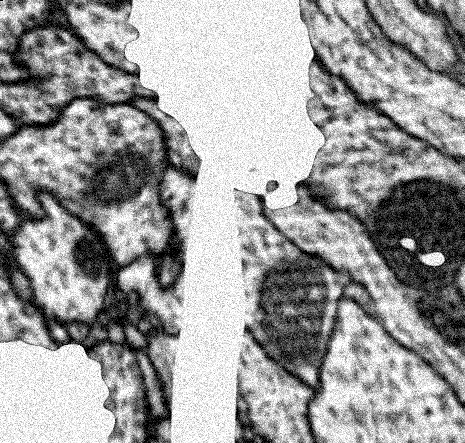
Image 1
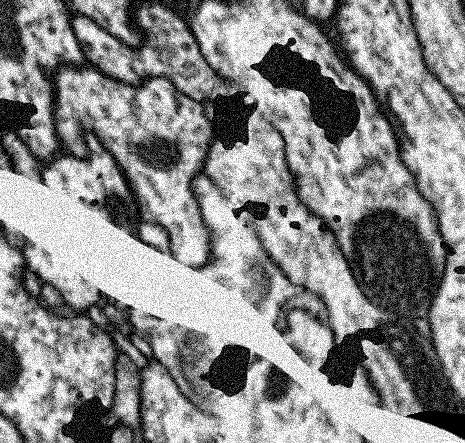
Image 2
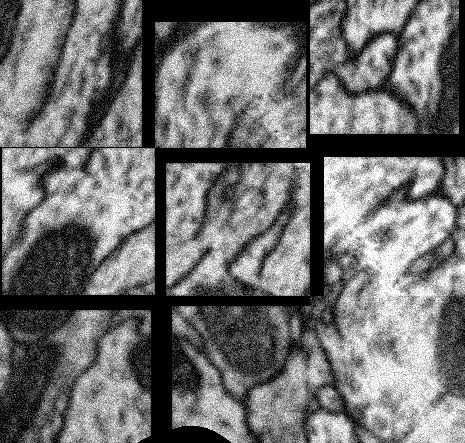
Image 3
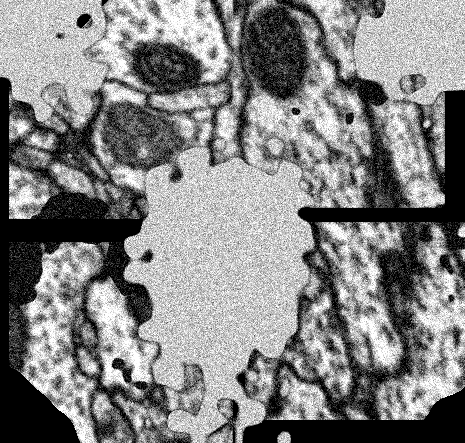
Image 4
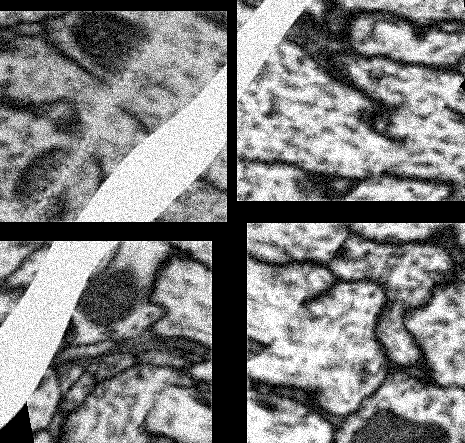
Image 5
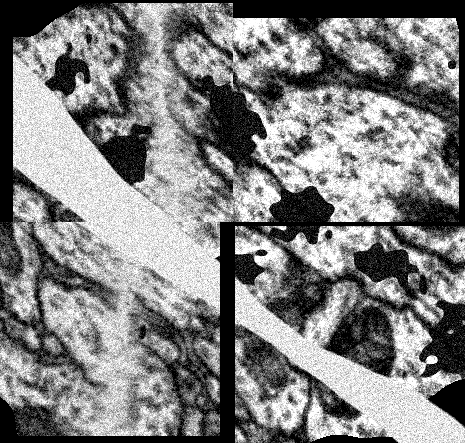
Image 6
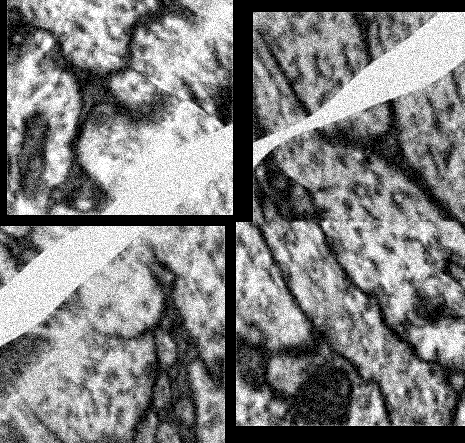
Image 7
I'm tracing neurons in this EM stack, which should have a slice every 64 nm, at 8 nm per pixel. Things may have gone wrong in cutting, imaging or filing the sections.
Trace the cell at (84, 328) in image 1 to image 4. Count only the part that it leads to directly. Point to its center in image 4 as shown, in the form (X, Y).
(88, 335)

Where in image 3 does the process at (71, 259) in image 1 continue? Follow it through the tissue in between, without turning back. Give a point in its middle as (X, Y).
(407, 228)

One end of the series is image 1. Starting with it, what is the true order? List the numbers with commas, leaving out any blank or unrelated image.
1, 2, 3, 4, 5, 6, 7

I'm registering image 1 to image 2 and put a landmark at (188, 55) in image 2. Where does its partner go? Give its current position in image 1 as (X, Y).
(97, 68)

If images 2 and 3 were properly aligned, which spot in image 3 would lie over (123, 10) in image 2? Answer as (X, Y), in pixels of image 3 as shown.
(361, 8)

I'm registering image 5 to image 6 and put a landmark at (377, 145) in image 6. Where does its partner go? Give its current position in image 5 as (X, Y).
(194, 67)

